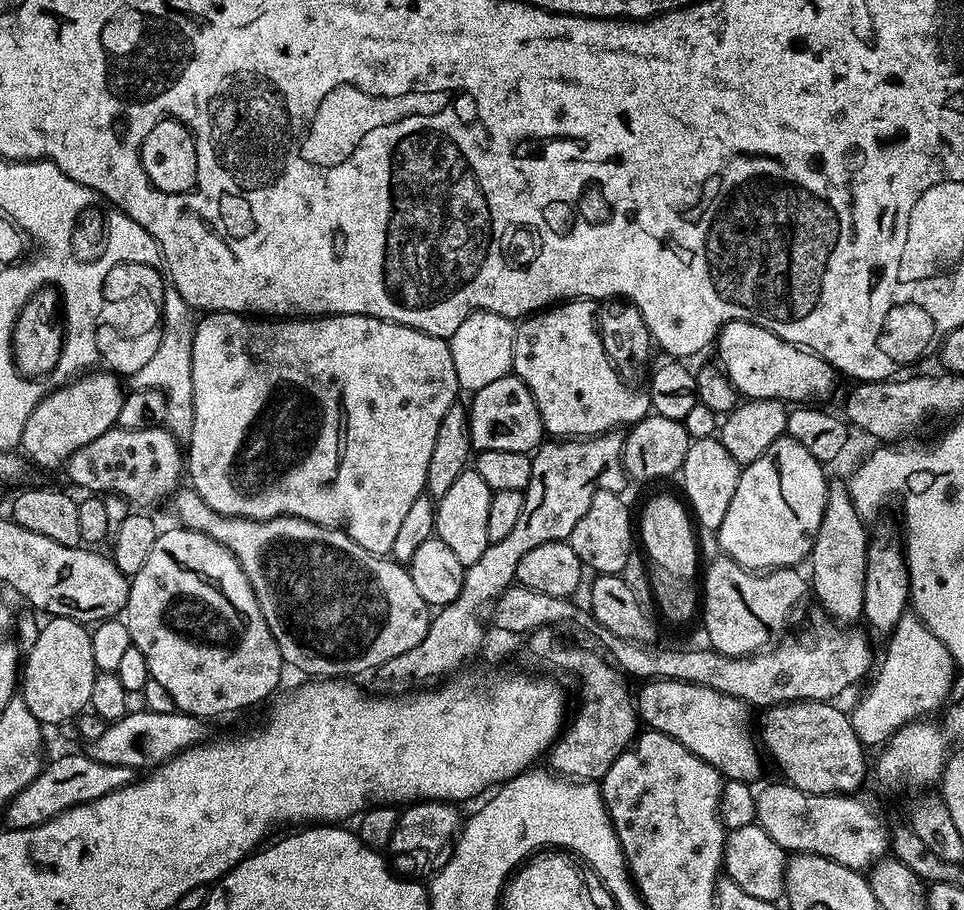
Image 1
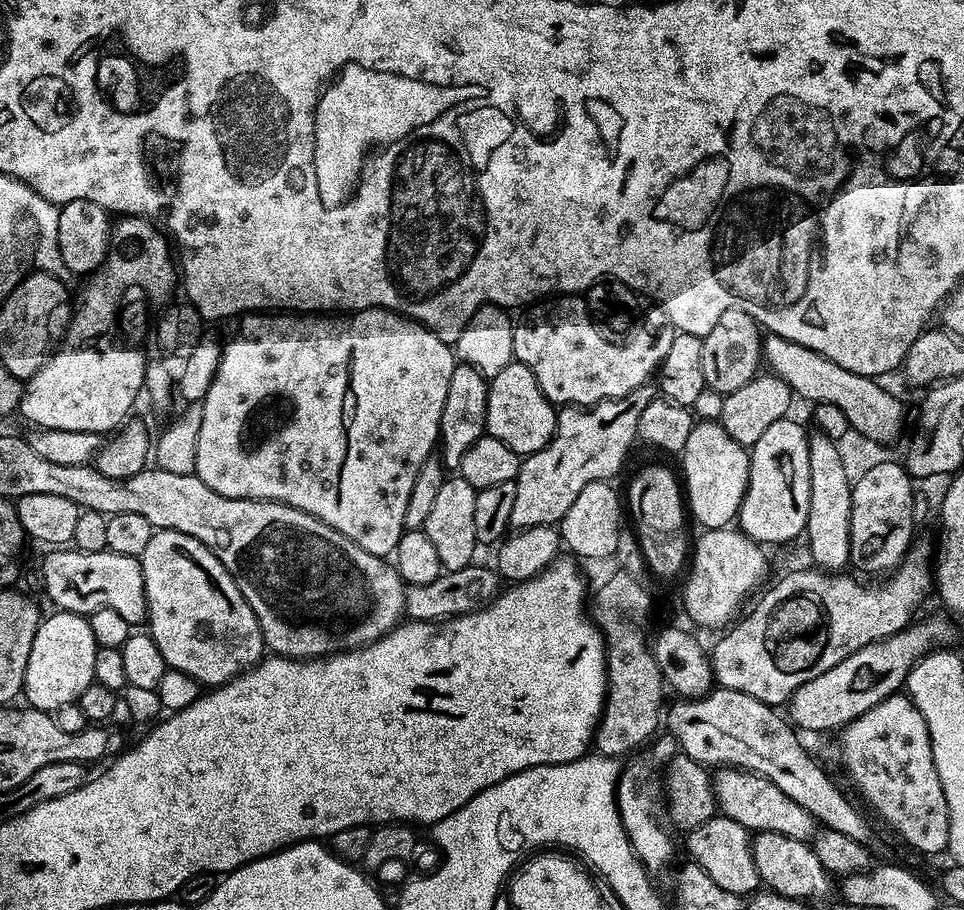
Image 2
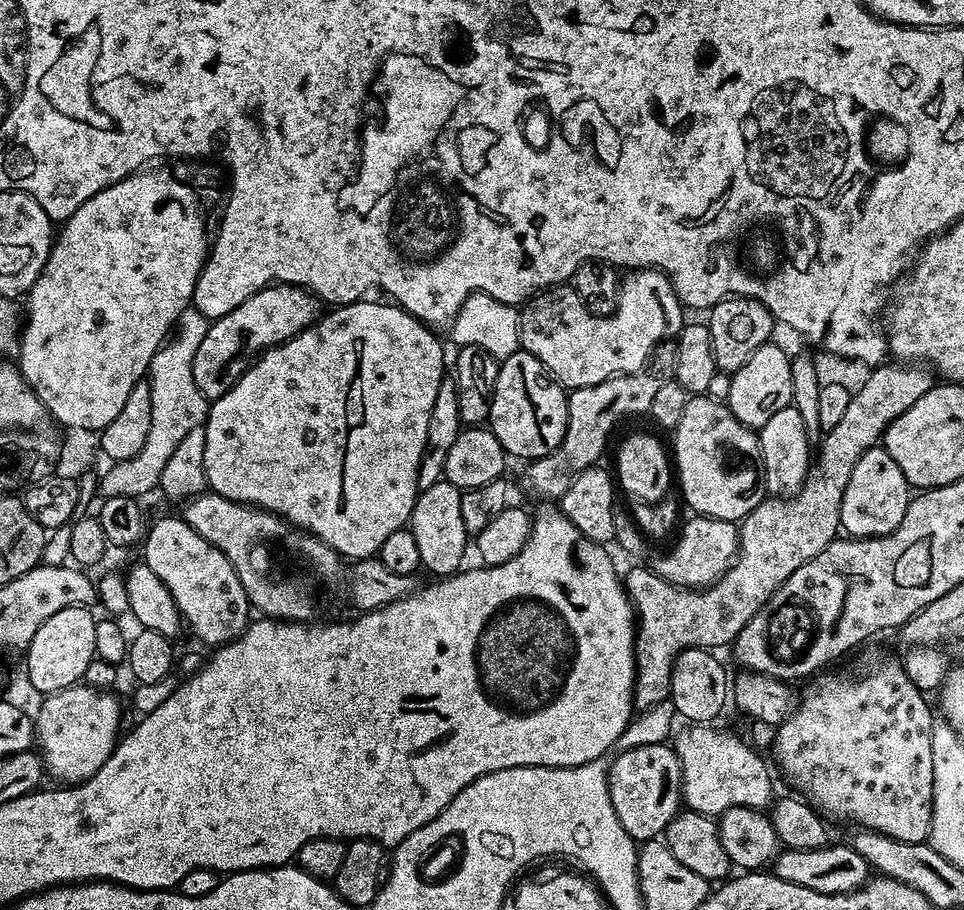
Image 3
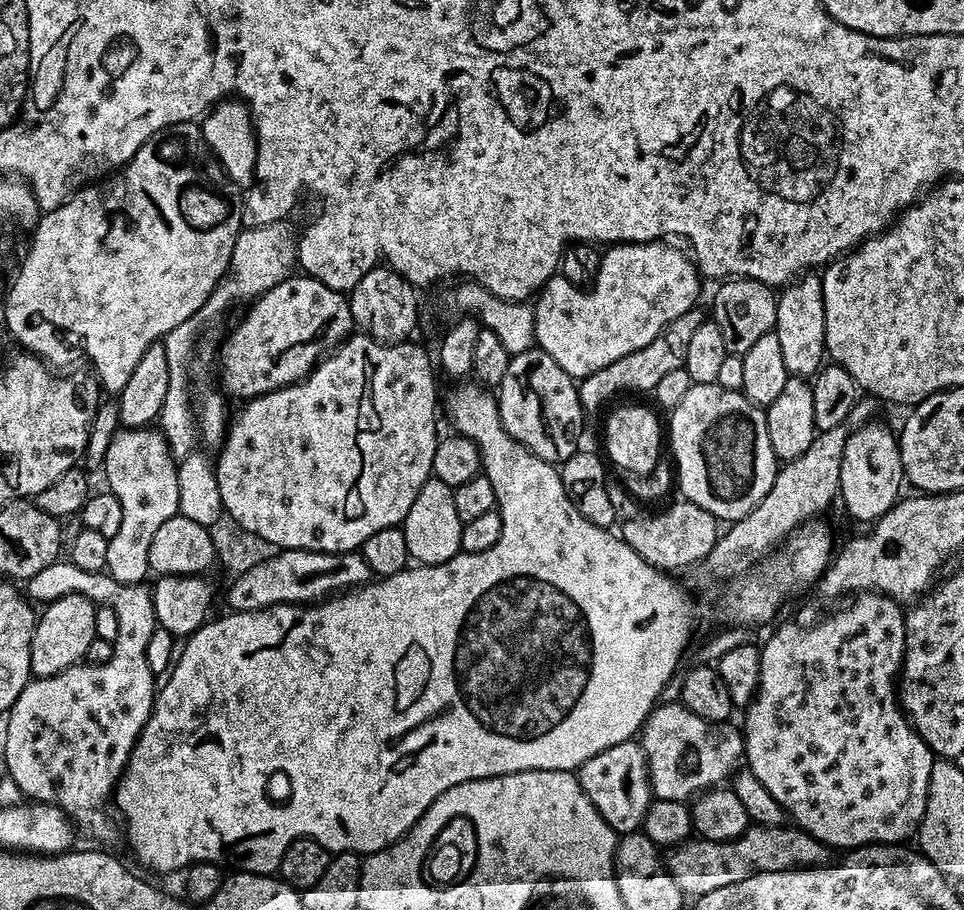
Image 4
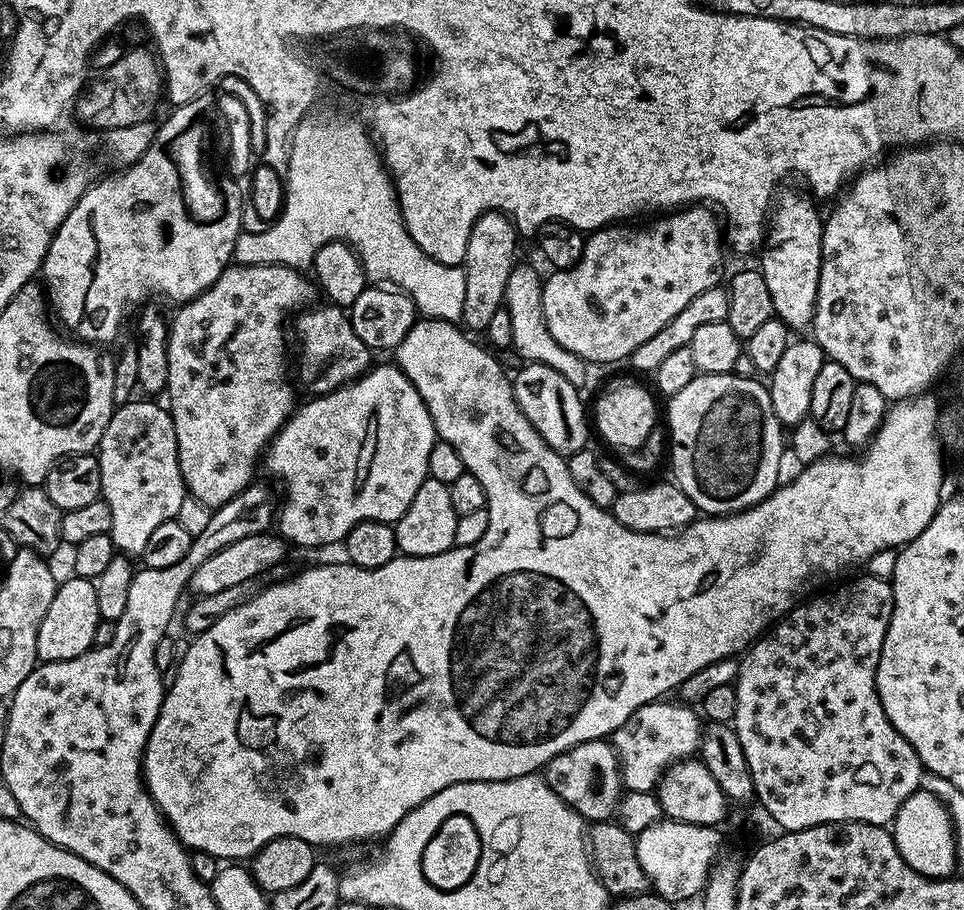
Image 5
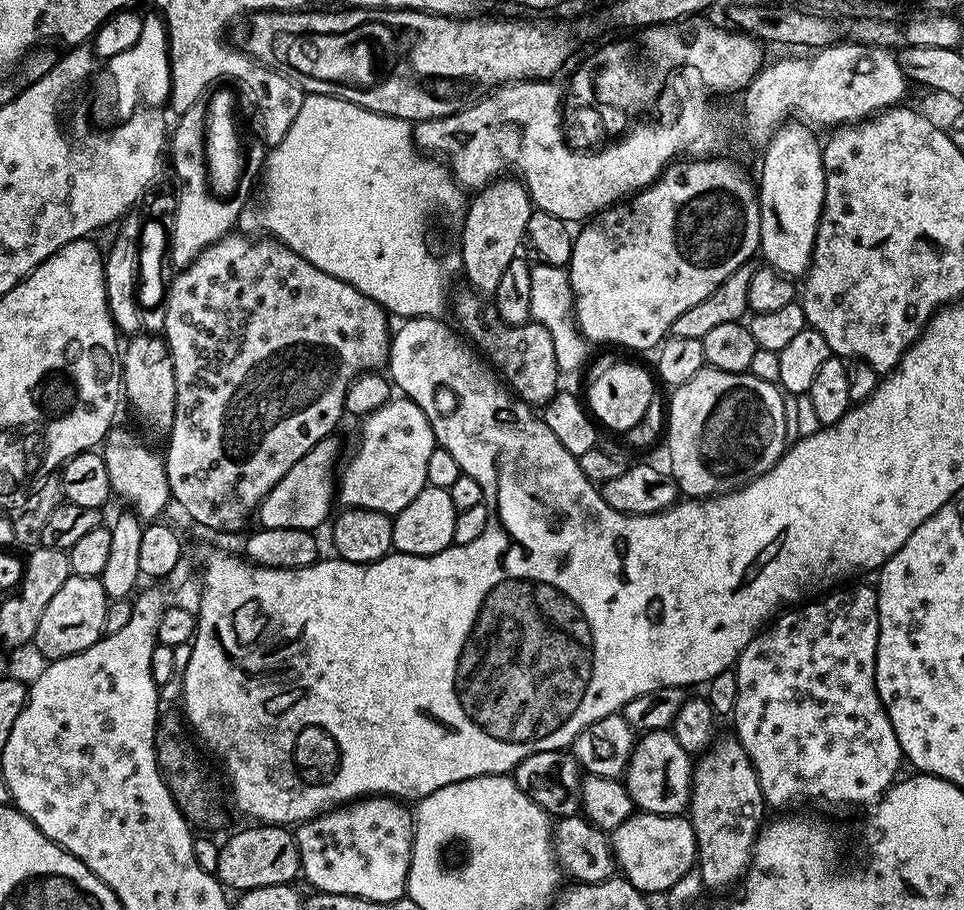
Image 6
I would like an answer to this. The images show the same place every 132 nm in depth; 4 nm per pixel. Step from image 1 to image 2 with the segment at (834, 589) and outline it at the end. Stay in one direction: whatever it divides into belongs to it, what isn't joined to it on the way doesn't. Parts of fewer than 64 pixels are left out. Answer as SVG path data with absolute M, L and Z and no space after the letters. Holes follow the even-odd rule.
M813 431L808 438L810 450L810 514L806 529L811 563L817 569L839 573L847 569L851 558L850 518L853 481L848 480L836 441Z

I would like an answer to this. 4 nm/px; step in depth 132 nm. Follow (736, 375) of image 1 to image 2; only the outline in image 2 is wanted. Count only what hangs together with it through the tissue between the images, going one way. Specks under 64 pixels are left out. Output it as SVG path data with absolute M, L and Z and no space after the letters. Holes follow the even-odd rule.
M771 334L763 337L762 360L767 371L786 382L799 399L801 396L804 400L812 400L813 405L838 406L838 410L846 414L849 429L860 431L880 444L891 445L891 440L904 428L904 408L899 398L891 396L880 385L883 383L879 379L854 374L806 346L798 346L792 340Z

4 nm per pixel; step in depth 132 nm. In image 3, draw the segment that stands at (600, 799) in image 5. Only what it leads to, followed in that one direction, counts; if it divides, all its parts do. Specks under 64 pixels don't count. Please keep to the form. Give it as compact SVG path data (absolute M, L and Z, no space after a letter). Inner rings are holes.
M648 743L617 754L608 767L608 789L614 812L632 840L644 843L657 839L682 806L681 763L676 751L667 743Z

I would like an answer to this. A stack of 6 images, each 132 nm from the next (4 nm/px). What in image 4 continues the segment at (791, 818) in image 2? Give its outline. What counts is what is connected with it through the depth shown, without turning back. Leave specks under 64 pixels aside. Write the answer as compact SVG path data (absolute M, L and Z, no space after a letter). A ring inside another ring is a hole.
M679 702L657 703L648 713L642 729L642 745L653 797L688 802L701 792L723 785L744 760L741 729L728 727L732 726L711 724L706 722L706 718L698 718L698 714L686 710Z

